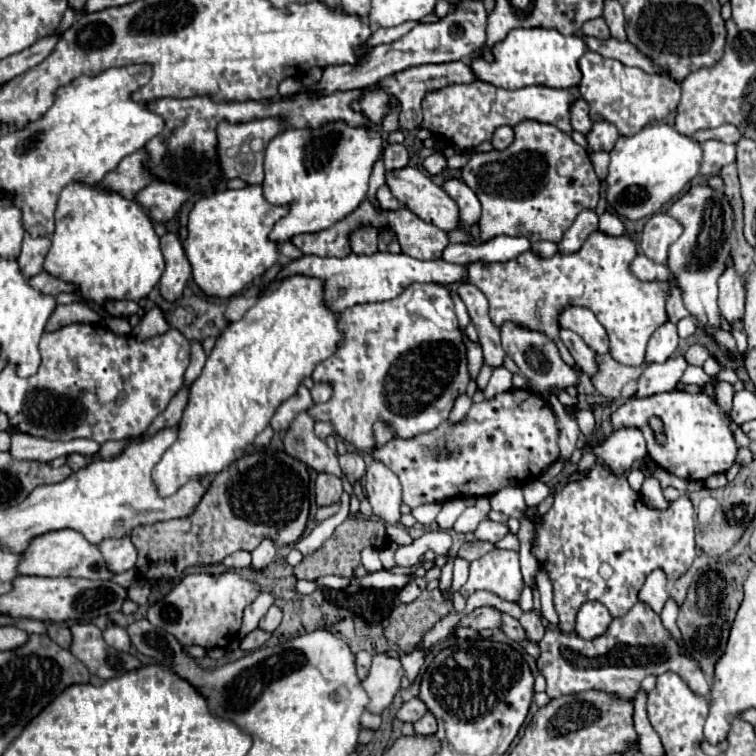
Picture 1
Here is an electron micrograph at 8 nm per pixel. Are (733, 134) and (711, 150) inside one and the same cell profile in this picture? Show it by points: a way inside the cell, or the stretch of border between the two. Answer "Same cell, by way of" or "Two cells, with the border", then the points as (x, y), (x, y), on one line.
Two cells, with the border (702, 144), (709, 140), (720, 140), (722, 141), (722, 143), (736, 144)

